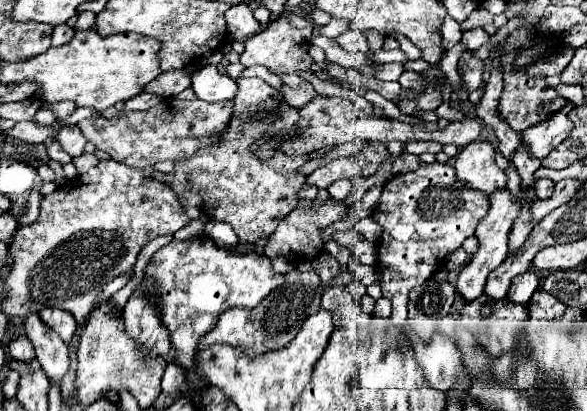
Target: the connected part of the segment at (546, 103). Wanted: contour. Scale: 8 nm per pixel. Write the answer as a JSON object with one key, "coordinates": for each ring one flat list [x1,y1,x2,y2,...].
{"coordinates":[[509,53,503,57,503,69,505,69,505,87,499,99,499,115,503,119,507,119,507,123,515,129,515,131,525,131,527,127,545,121,545,117,549,117,549,113,555,113,557,109,561,109,565,105,565,99,557,95,555,89,551,89,545,81,545,77,527,77,523,71,519,73,511,73,515,63,515,53]]}

